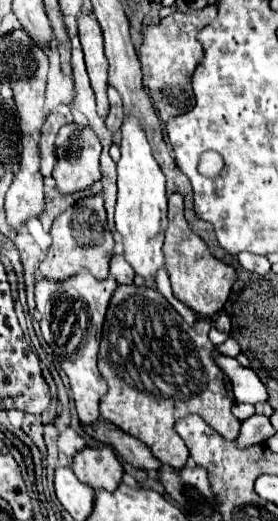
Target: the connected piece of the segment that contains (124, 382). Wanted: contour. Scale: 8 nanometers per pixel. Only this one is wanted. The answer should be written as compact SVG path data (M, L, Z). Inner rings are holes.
M119 285L101 331L99 371L109 385L101 397L101 417L141 439L161 463L175 469L181 469L189 457L187 445L173 429L179 417L197 413L223 437L233 439L241 427L231 413L235 403L231 381L211 357L209 329L205 319L187 325L157 287Z

